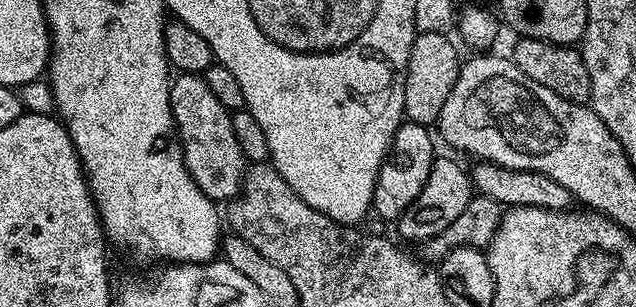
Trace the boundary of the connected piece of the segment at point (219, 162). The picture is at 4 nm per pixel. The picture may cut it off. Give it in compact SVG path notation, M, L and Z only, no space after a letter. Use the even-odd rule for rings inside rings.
M183 72L177 73L172 78L170 108L176 121L176 136L180 139L180 147L184 150L184 163L190 176L194 176L198 188L202 188L202 192L206 192L210 201L217 204L231 203L239 191L246 169L246 159L242 147L238 145L238 136L234 136L233 111L227 110L214 97L214 92L210 92L210 88L206 88L206 80L203 76Z

